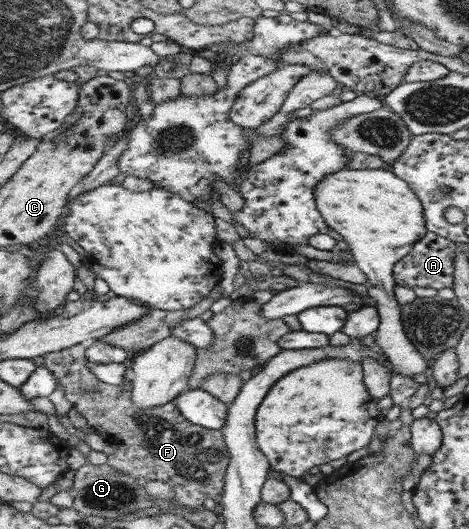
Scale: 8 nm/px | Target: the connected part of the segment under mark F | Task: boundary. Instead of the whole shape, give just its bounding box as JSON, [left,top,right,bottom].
[40,344,231,513]

